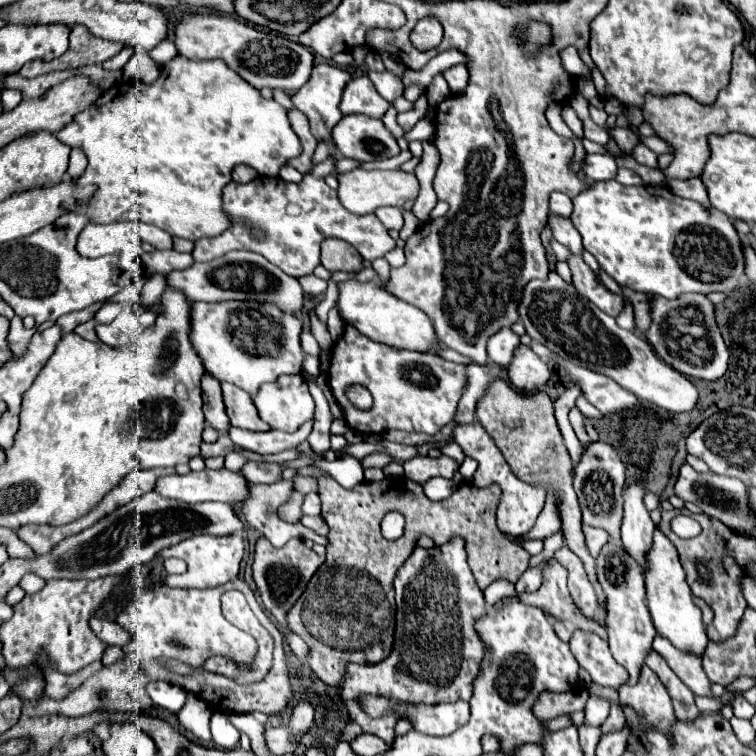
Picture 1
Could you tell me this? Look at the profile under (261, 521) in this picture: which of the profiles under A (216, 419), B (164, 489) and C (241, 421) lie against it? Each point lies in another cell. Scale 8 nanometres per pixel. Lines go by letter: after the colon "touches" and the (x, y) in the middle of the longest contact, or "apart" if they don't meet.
A: apart
B: touches (246, 497)
C: apart

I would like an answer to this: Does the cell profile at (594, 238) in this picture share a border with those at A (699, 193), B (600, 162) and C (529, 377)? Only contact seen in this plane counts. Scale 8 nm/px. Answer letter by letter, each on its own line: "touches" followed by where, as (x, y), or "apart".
A: touches (687, 198)
B: touches (603, 180)
C: apart

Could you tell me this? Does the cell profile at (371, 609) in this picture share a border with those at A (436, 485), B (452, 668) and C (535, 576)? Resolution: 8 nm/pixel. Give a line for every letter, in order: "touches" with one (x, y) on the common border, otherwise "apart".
A: touches (436, 500)
B: touches (382, 659)
C: touches (520, 575)

